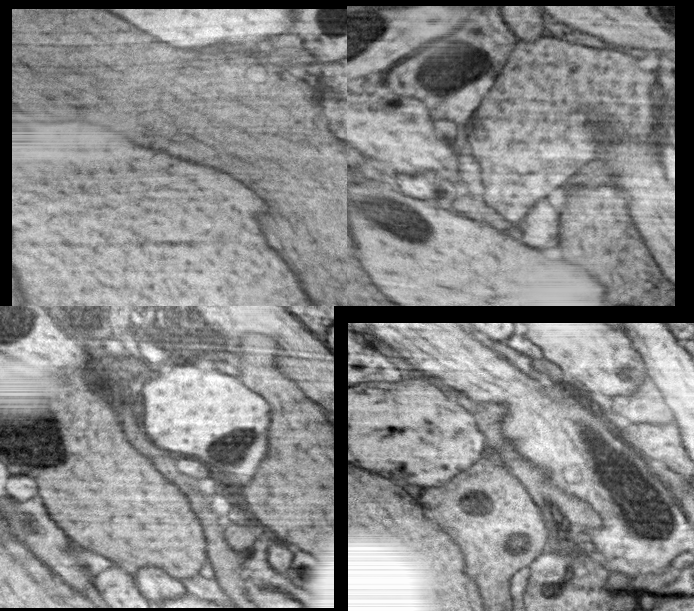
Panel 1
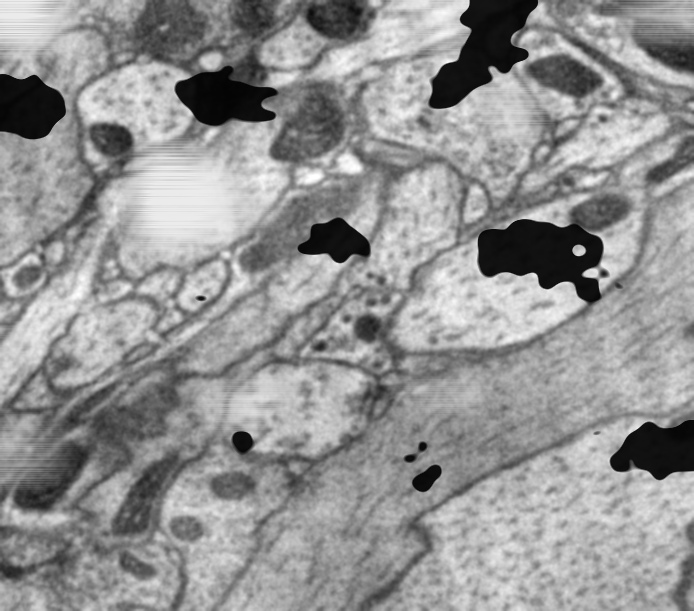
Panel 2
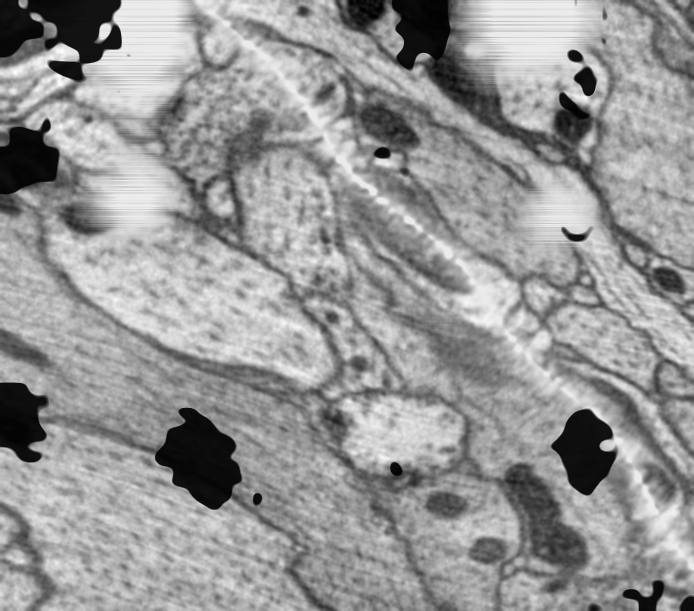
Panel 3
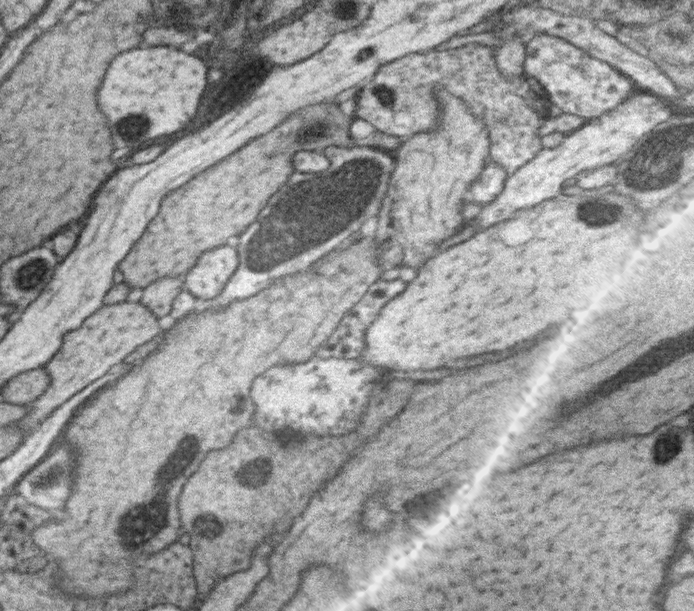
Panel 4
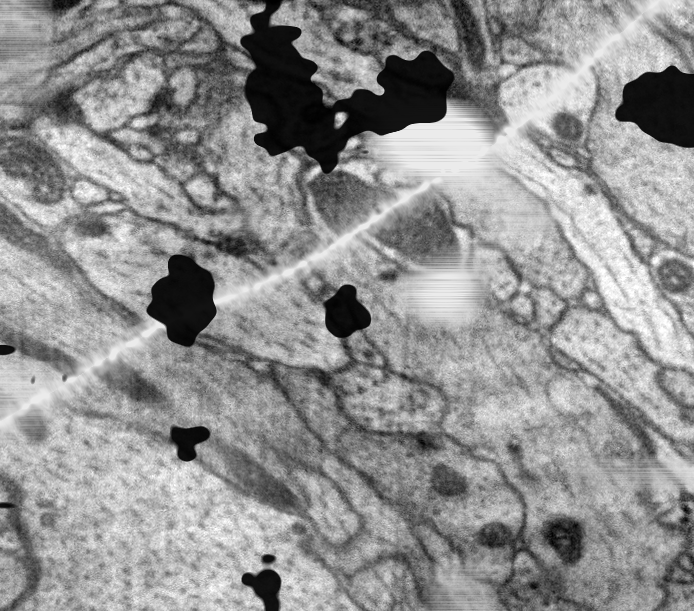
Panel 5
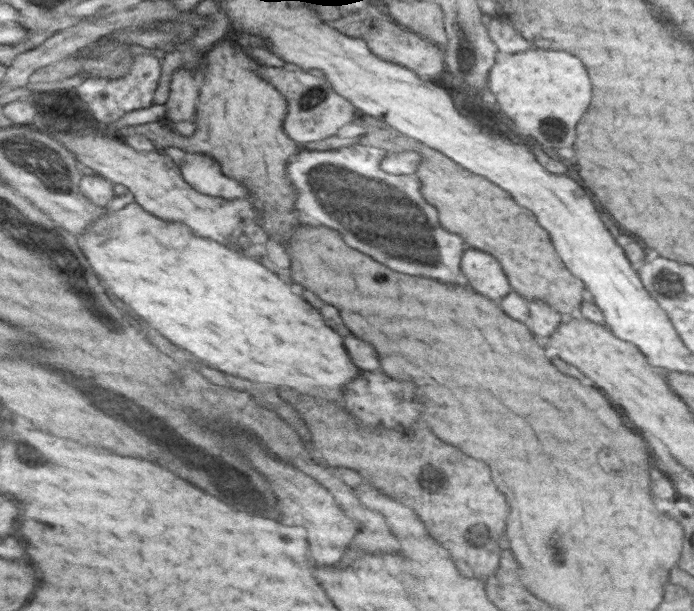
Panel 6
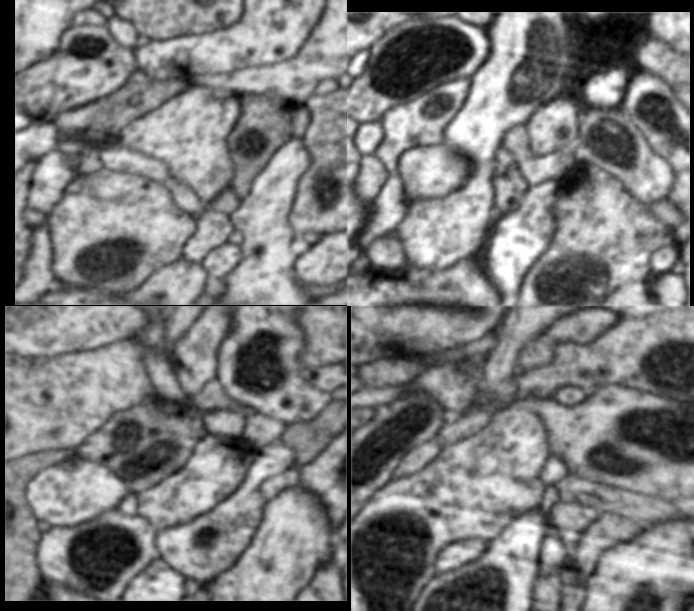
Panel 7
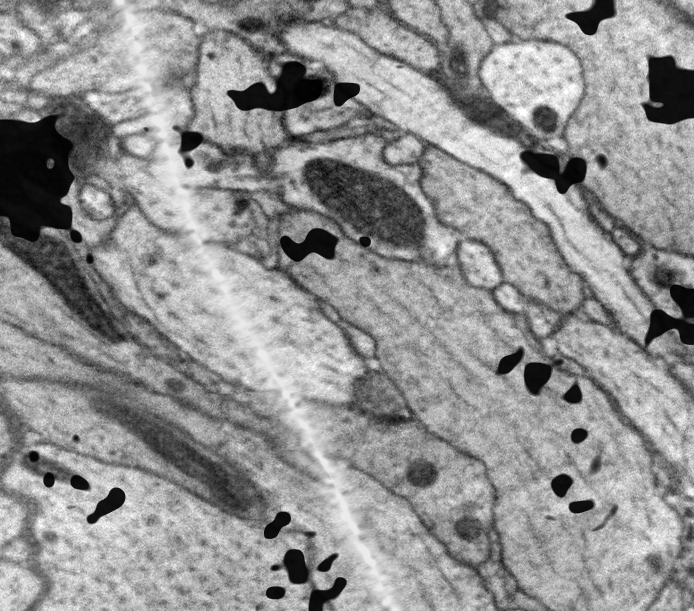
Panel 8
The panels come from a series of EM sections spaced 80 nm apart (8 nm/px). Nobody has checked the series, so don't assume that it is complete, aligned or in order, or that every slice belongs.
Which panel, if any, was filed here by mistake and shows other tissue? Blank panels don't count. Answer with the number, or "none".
7

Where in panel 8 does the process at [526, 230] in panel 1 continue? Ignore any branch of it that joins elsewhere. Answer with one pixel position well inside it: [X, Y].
[383, 207]

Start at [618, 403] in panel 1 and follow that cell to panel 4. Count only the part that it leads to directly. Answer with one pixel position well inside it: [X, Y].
[23, 389]

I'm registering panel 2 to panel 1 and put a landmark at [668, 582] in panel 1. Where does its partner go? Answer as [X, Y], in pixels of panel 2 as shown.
[17, 558]

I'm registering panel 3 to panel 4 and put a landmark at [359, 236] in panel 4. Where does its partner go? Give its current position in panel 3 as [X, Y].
[353, 249]

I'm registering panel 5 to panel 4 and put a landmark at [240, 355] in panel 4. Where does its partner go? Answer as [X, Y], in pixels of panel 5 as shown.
[467, 369]

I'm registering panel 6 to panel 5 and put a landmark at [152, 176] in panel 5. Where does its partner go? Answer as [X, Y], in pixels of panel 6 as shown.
[158, 168]

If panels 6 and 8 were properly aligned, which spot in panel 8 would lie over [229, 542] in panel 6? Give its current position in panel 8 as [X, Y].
[232, 549]

